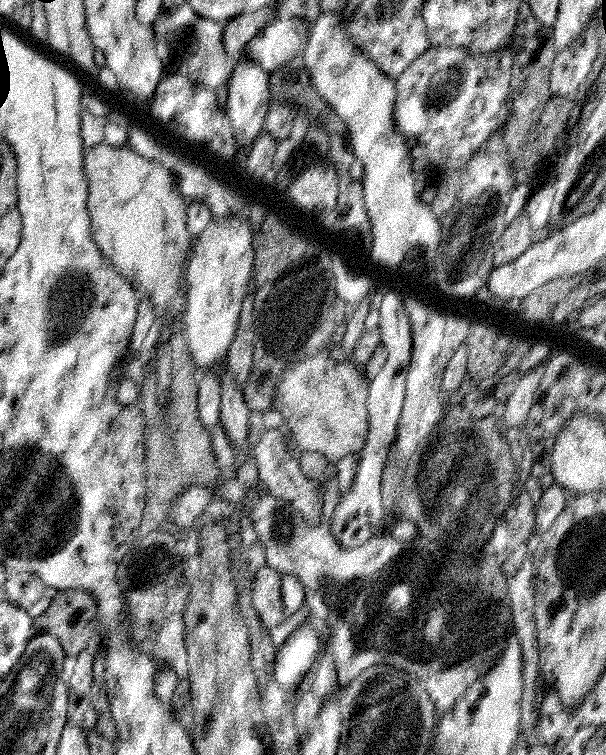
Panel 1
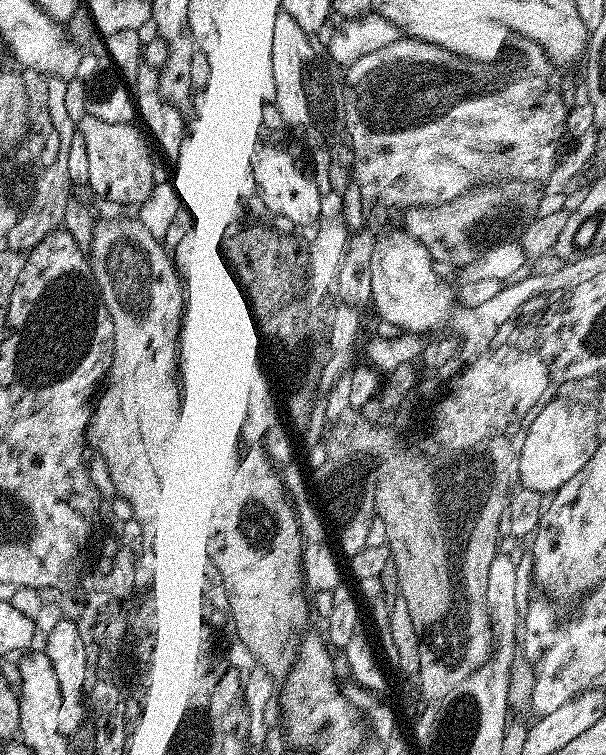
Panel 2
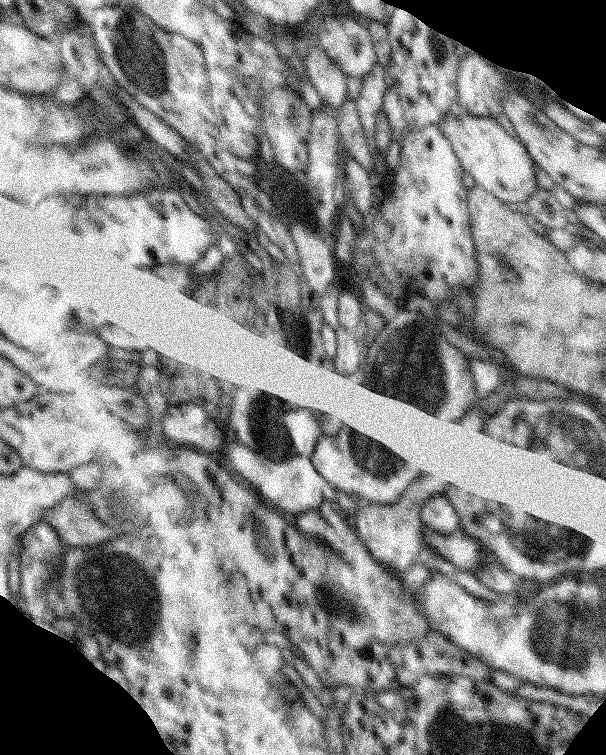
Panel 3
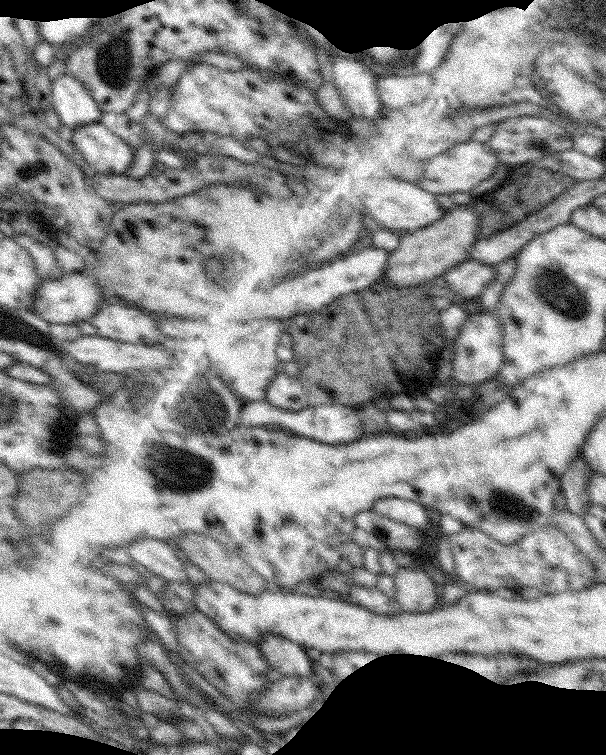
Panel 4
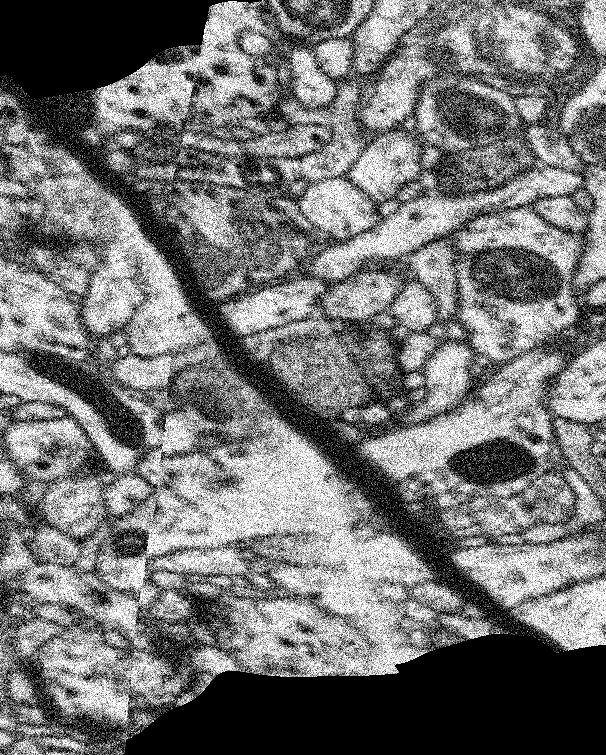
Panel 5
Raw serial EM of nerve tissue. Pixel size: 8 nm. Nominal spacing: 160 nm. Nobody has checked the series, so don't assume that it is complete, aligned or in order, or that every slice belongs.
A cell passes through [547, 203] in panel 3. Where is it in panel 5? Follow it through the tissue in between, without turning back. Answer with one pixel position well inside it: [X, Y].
[224, 561]

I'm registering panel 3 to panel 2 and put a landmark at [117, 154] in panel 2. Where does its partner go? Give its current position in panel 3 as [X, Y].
[27, 426]

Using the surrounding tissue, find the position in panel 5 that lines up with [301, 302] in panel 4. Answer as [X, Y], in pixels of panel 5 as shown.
[265, 320]

